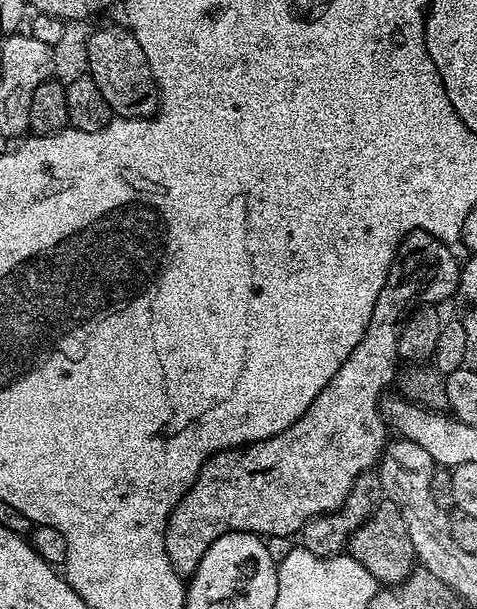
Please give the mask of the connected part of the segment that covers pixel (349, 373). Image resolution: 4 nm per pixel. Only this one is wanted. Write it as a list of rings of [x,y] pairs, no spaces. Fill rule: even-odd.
[[[413,230],[406,236],[397,249],[397,258],[391,264],[385,287],[379,292],[379,300],[375,300],[375,312],[363,332],[363,340],[359,340],[357,347],[349,353],[323,392],[315,396],[305,415],[295,420],[291,428],[262,442],[251,442],[248,450],[226,452],[225,458],[216,458],[209,465],[209,470],[201,474],[197,490],[187,492],[179,500],[165,524],[167,556],[178,574],[192,576],[195,568],[199,568],[199,560],[203,560],[203,552],[207,552],[207,548],[211,548],[219,536],[229,534],[232,530],[265,538],[290,537],[296,535],[309,519],[316,518],[318,514],[332,514],[345,503],[345,497],[351,492],[355,480],[380,459],[387,445],[387,422],[381,405],[386,393],[384,390],[392,384],[397,374],[397,345],[405,322],[422,304],[441,304],[437,302],[444,298],[452,299],[457,293],[461,266],[449,250],[452,249],[438,235],[428,234],[425,230]]]

